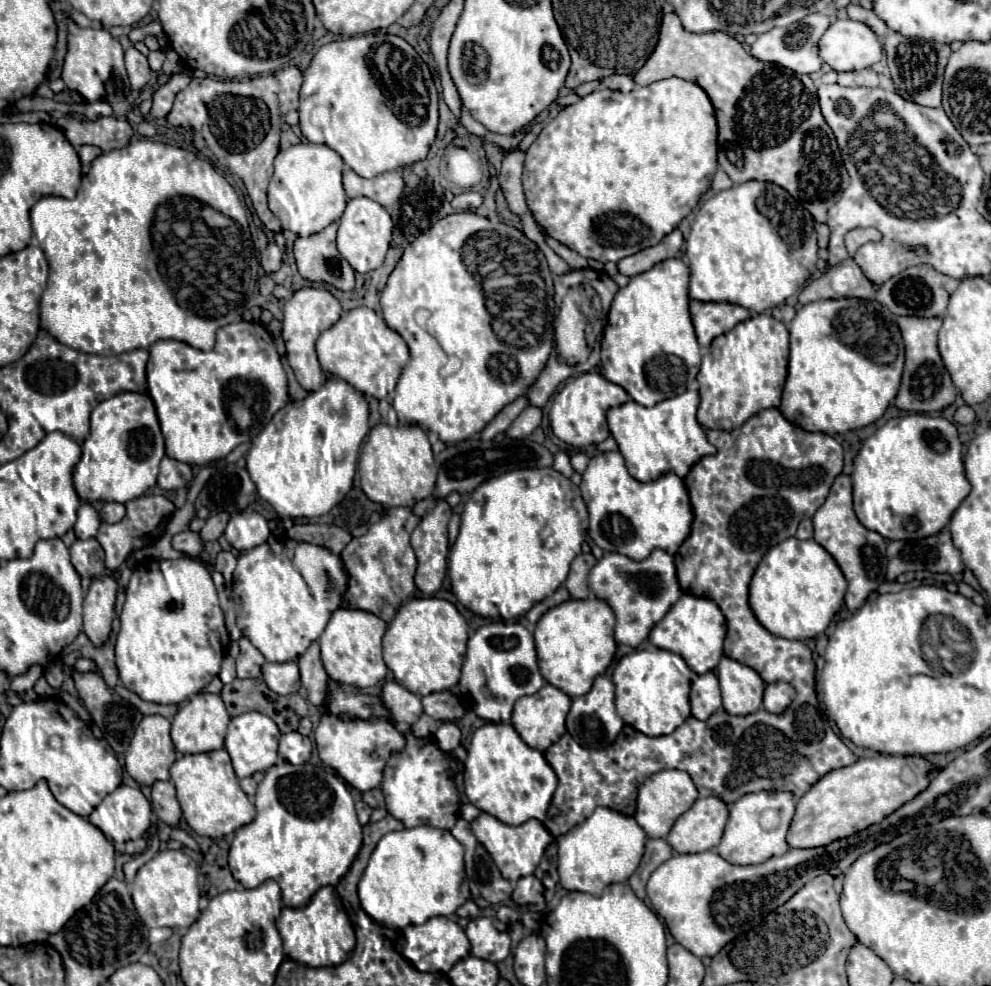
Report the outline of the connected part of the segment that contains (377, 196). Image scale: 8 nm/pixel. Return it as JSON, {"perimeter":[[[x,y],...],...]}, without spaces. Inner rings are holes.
{"perimeter":[[[347,168],[343,170],[343,186],[349,198],[367,196],[371,200],[377,200],[383,208],[391,208],[403,192],[403,176],[401,170],[395,170],[375,178],[361,178],[359,174]]]}

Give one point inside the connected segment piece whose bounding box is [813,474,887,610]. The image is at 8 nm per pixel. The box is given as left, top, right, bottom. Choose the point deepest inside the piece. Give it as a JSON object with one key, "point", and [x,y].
{"point":[860,553]}

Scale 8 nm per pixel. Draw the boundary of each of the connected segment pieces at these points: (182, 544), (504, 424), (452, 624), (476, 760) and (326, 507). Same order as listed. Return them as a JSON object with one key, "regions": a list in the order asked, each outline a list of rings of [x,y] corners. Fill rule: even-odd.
{"regions":[[[[187,530],[187,532],[181,532],[181,534],[173,536],[171,546],[173,546],[175,550],[179,550],[179,552],[185,552],[185,554],[191,554],[191,556],[201,556],[205,562],[209,560],[207,554],[205,554],[203,542],[201,542],[201,538],[199,538],[197,532]]],[[[521,396],[513,404],[507,404],[483,430],[481,430],[481,440],[493,440],[499,432],[505,432],[509,424],[515,420],[515,416],[527,406],[527,398]]],[[[413,598],[405,602],[387,626],[383,636],[383,660],[395,680],[413,694],[427,696],[431,692],[449,690],[459,682],[465,658],[469,626],[457,608],[439,598]]],[[[483,724],[475,730],[467,750],[463,770],[465,796],[481,812],[487,812],[509,826],[519,826],[531,818],[545,820],[553,792],[557,788],[557,776],[539,750],[529,748],[511,724]]],[[[337,378],[329,380],[321,390],[311,392],[307,398],[289,402],[263,428],[263,432],[255,438],[247,454],[247,470],[257,486],[259,498],[269,502],[271,508],[281,518],[283,516],[315,518],[327,514],[351,490],[359,448],[369,432],[367,420],[369,420],[369,406],[363,394],[359,394],[347,382]]]]}

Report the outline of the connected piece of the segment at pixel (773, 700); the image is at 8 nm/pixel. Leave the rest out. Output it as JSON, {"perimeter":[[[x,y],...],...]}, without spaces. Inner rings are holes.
{"perimeter":[[[773,682],[767,684],[765,696],[763,696],[763,706],[767,712],[781,714],[795,698],[795,690],[787,682]]]}

